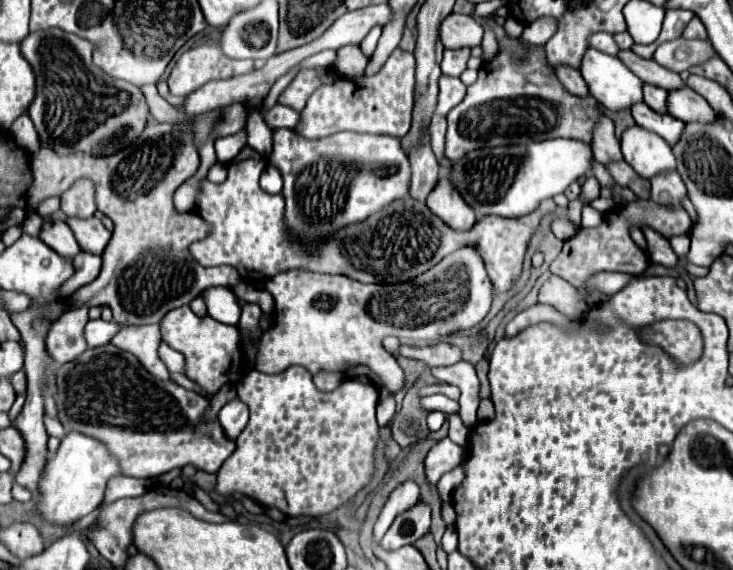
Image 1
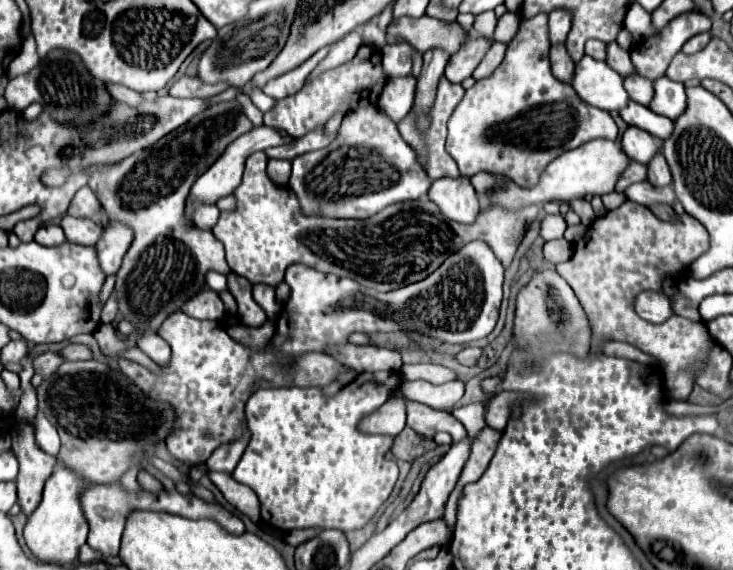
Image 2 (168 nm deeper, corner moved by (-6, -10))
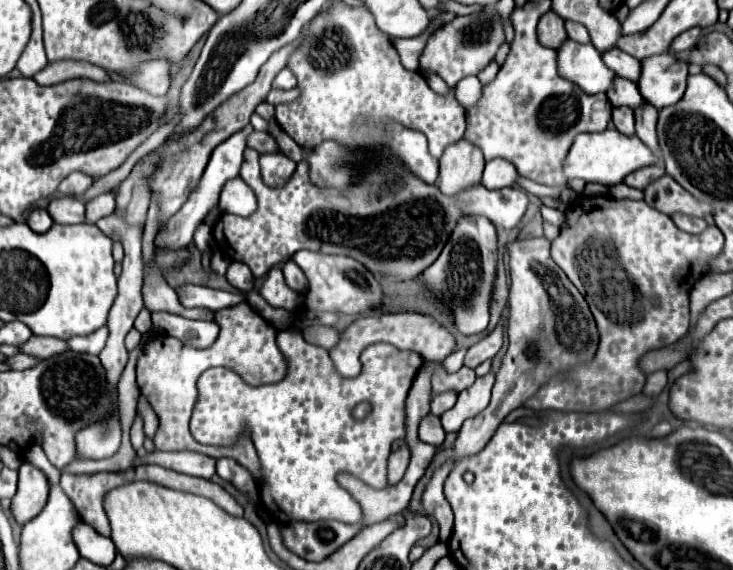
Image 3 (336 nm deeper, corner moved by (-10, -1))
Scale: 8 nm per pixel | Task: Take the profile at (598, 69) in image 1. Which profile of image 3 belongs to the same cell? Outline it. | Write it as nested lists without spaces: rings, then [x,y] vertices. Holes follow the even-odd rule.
[[[566,39],[556,51],[556,61],[560,75],[576,83],[588,95],[604,93],[612,87],[614,71],[604,65],[600,51],[596,51],[592,43],[576,43]]]

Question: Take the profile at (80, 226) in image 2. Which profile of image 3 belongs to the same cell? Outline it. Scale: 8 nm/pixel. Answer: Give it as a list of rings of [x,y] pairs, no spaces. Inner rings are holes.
[[[58,197],[48,205],[48,213],[54,223],[84,223],[84,203],[74,197]]]

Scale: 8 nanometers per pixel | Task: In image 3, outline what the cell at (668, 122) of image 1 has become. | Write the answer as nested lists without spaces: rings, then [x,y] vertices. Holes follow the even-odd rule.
[[[614,77],[614,83],[606,91],[606,95],[608,95],[608,99],[610,99],[610,103],[614,107],[626,105],[626,107],[634,109],[634,107],[638,107],[638,105],[644,103],[644,99],[642,99],[636,83],[632,83],[632,81],[624,79],[624,77]]]

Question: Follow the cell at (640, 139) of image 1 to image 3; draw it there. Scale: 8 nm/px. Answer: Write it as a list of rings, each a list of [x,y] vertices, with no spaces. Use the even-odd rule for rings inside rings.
[[[612,107],[612,121],[620,133],[634,133],[634,111],[630,107]]]

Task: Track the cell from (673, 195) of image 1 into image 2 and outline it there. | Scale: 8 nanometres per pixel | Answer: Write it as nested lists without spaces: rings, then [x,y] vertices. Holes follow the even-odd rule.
[[[656,156],[652,166],[648,166],[648,182],[658,188],[672,184],[672,174],[670,174],[670,168],[668,168],[664,156]]]

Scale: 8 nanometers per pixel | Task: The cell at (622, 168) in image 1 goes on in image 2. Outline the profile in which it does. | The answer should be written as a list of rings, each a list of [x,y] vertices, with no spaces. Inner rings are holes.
[[[644,180],[644,182],[636,182],[632,186],[626,188],[626,198],[632,200],[632,202],[638,202],[638,204],[654,204],[654,202],[664,202],[664,204],[672,204],[676,198],[674,198],[674,192],[672,188],[650,188],[650,184]]]

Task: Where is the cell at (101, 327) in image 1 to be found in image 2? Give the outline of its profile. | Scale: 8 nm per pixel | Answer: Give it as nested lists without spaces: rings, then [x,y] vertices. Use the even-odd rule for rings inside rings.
[[[70,344],[62,350],[62,354],[68,360],[92,360],[94,358],[92,348],[86,346],[86,344]]]

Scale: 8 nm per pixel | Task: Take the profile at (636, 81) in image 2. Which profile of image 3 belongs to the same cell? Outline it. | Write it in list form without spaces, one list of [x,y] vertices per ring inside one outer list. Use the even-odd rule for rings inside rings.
[[[612,49],[612,51],[604,51],[602,53],[604,63],[618,75],[624,79],[632,79],[638,81],[640,77],[640,61],[634,59],[632,55],[620,51],[620,49]]]

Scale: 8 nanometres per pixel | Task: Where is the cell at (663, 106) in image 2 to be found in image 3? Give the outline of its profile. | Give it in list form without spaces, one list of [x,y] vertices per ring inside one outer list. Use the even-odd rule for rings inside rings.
[[[652,55],[642,61],[642,71],[638,79],[640,95],[662,109],[682,99],[686,89],[688,63],[676,59],[674,55]]]

